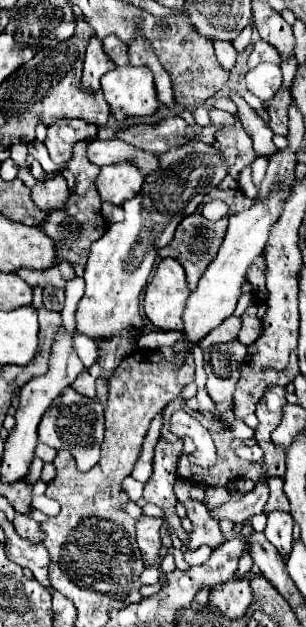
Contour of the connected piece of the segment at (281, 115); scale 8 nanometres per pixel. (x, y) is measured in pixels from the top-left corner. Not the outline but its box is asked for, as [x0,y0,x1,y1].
[264,90,290,134]

